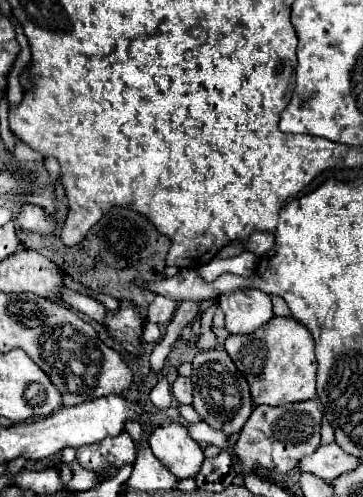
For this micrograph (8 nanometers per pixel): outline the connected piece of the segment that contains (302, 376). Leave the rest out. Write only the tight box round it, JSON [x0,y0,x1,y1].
[225,315,315,405]

